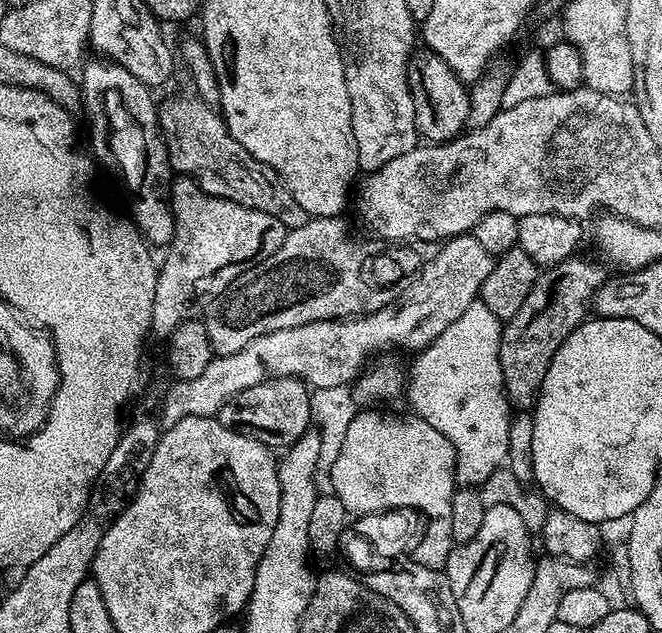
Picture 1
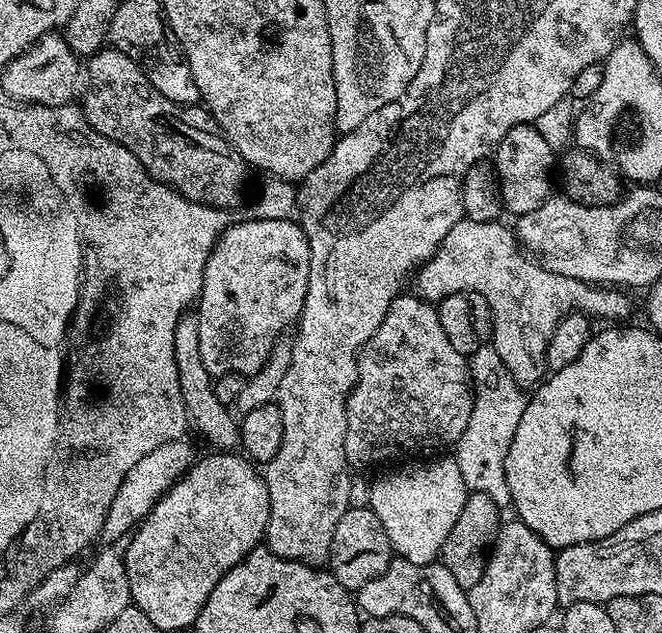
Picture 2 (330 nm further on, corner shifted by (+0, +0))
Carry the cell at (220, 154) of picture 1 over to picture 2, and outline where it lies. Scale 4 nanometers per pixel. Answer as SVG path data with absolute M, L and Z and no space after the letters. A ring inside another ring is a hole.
M104 46L87 61L82 96L83 92L82 111L90 126L106 138L126 146L126 150L130 150L130 154L138 158L144 170L152 173L154 180L161 180L165 186L175 188L189 200L219 206L224 210L234 207L243 198L244 183L248 180L250 166L223 132L213 130L216 128L216 119L211 112L203 106L170 102L170 98L158 94L158 90L150 86L150 78L146 78L139 66L117 48Z

